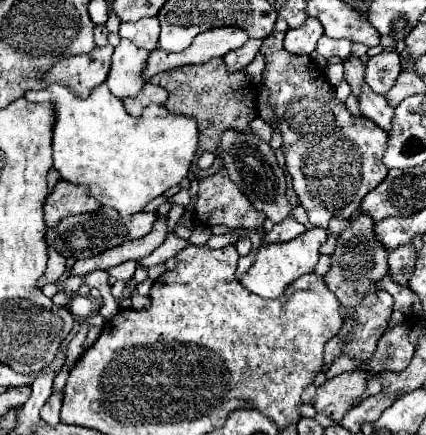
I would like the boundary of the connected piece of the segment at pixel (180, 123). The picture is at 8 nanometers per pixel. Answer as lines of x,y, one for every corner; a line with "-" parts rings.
102,83
92,89
90,97
80,99
70,93
64,85
50,85
42,91
28,91
26,99
30,101
52,101
56,105
56,123
54,123
54,167
60,171
62,179
88,187
88,193
96,197
100,205
118,209
122,215
132,215
142,211
152,199
164,195
170,187
178,185
188,177
192,159
198,149
198,125
192,117
174,115
162,105
148,105
140,117
132,117
124,111
124,105
110,89

